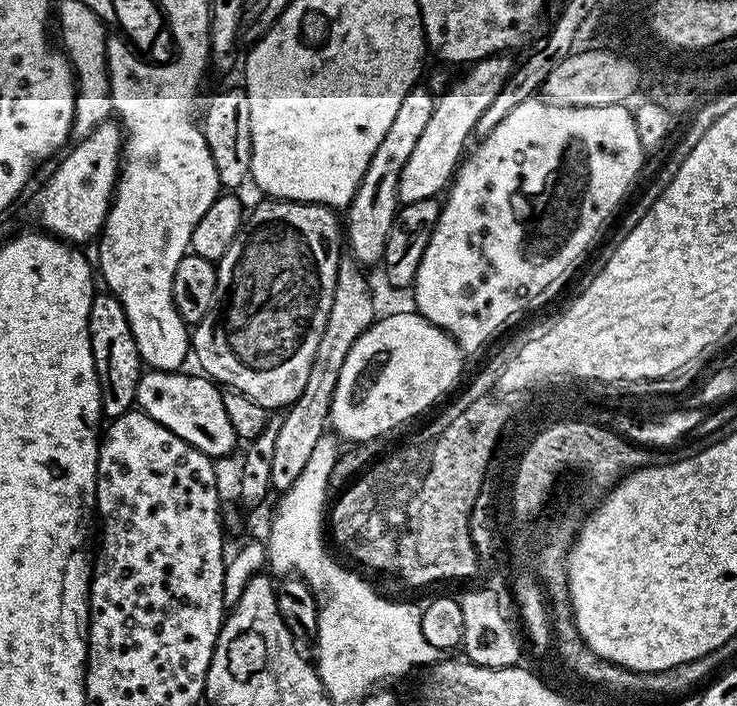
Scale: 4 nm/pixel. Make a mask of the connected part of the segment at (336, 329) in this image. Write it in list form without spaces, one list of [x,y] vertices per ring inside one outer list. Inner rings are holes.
[[[351,254],[341,255],[334,302],[330,302],[326,330],[322,330],[322,342],[318,342],[314,362],[310,362],[310,378],[306,378],[306,390],[302,390],[297,400],[288,405],[283,413],[284,421],[278,424],[278,442],[274,442],[274,462],[270,465],[272,488],[277,493],[284,493],[290,486],[294,486],[294,482],[298,482],[298,474],[302,474],[315,444],[326,435],[334,386],[338,386],[338,374],[342,374],[342,362],[346,362],[350,346],[354,346],[354,342],[358,342],[360,335],[377,319],[376,300],[372,297],[372,288],[364,272],[365,269]]]

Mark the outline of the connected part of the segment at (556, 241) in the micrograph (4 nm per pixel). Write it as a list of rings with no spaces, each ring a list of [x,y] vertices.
[[[533,98],[514,106],[514,110],[510,110],[510,114],[506,114],[506,118],[502,118],[502,122],[498,122],[498,126],[494,126],[494,130],[488,137],[479,141],[475,146],[477,148],[473,147],[460,167],[456,169],[456,175],[443,197],[440,217],[430,234],[428,245],[422,254],[422,262],[418,262],[418,274],[410,289],[410,295],[416,299],[415,311],[434,326],[438,326],[452,336],[461,352],[468,358],[472,358],[472,355],[507,320],[512,320],[519,312],[526,311],[551,284],[558,283],[579,262],[580,255],[588,247],[590,247],[589,249],[593,247],[594,241],[601,235],[602,229],[617,215],[618,209],[625,203],[624,195],[631,190],[632,183],[635,182],[636,175],[639,174],[640,167],[646,160],[642,142],[638,142],[638,126],[633,109],[624,104],[558,106],[552,105],[543,98]]]

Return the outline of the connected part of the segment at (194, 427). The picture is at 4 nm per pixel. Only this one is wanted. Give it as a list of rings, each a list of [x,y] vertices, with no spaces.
[[[144,370],[140,373],[135,407],[143,410],[154,422],[166,426],[170,434],[182,438],[210,458],[228,456],[238,447],[234,426],[226,415],[224,392],[203,374],[187,376],[187,371],[162,372]]]

